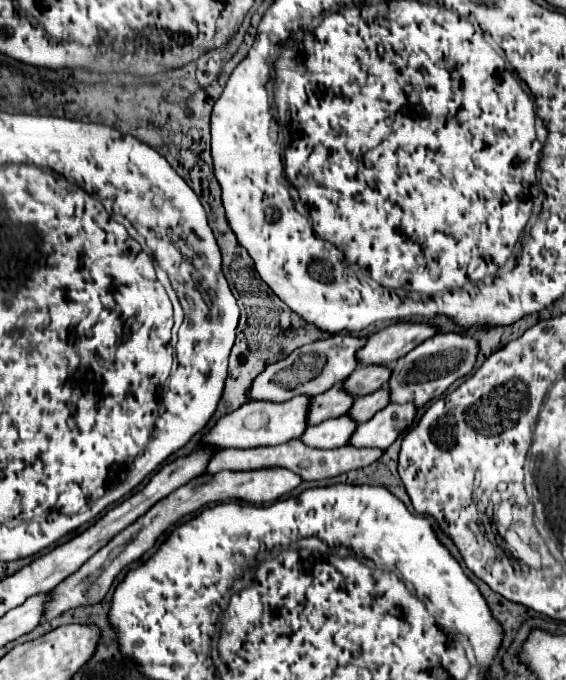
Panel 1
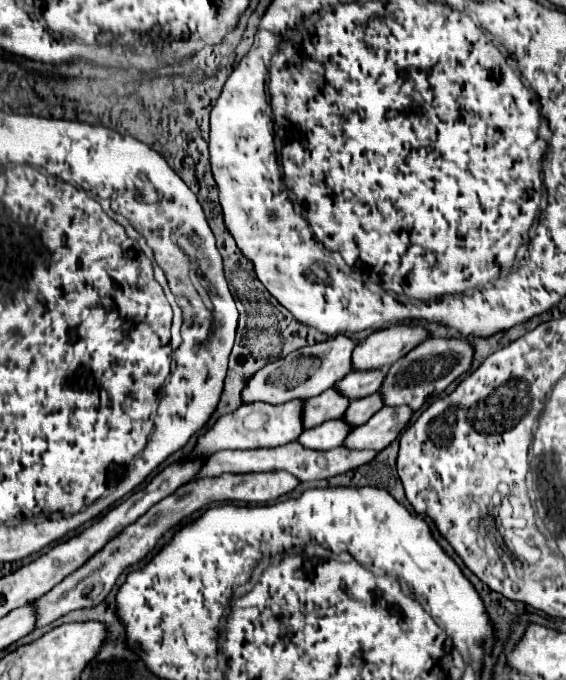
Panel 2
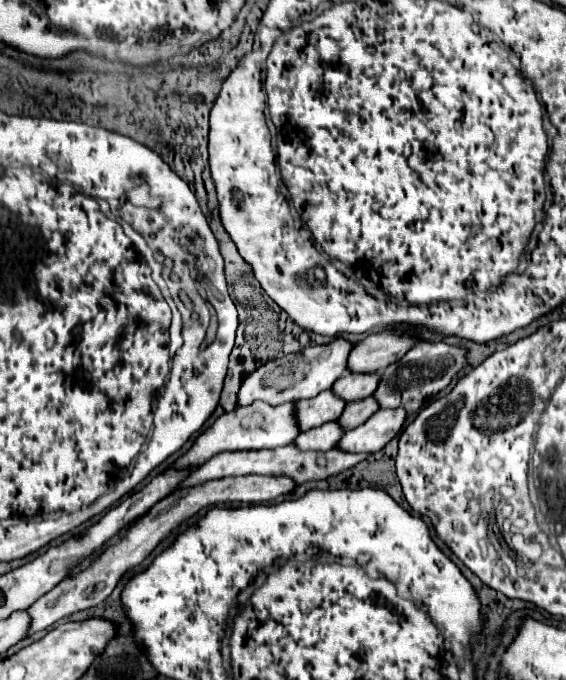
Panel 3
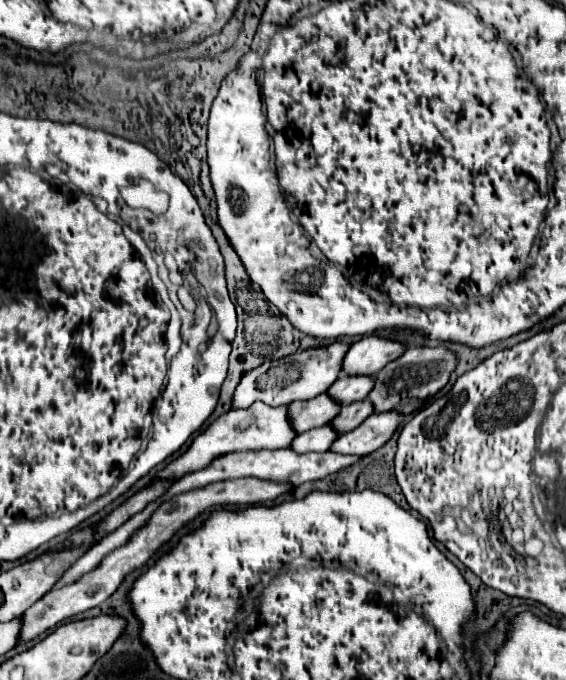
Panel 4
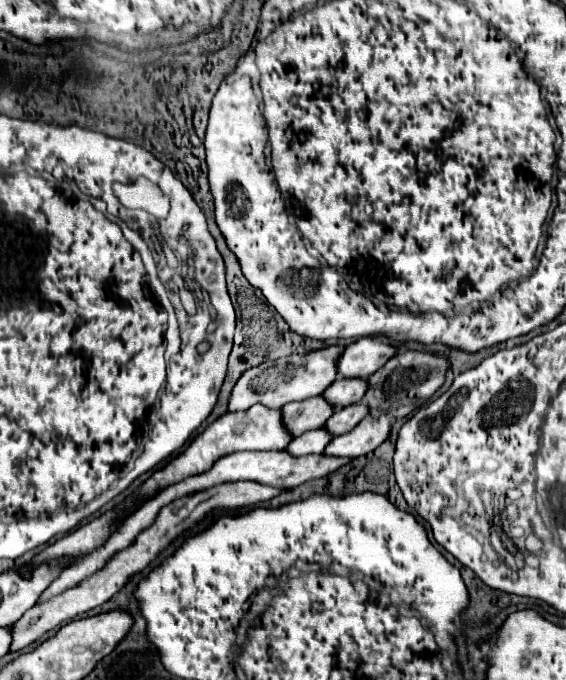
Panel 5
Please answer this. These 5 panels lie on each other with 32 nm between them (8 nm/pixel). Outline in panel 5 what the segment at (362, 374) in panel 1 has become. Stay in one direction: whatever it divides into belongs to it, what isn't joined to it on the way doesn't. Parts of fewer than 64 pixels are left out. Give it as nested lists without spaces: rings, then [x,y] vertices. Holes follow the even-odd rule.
[[[338,376],[334,384],[330,384],[324,392],[328,396],[330,404],[336,404],[336,408],[360,402],[368,390],[368,380],[366,378],[344,378]]]

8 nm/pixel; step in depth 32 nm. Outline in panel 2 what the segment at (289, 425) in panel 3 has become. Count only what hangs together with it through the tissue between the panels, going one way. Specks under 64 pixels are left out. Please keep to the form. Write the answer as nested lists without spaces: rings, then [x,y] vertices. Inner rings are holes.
[[[290,400],[286,404],[266,404],[266,402],[252,402],[242,404],[236,412],[226,414],[216,420],[216,424],[198,438],[198,444],[190,456],[210,456],[218,450],[248,450],[248,448],[274,448],[288,444],[296,440],[302,430],[302,412],[304,412],[304,400]]]

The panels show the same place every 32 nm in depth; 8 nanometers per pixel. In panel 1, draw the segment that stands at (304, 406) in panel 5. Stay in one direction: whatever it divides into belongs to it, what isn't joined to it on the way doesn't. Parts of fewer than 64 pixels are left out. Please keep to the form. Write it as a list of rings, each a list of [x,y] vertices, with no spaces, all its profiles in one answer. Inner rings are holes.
[[[336,384],[328,392],[312,398],[312,410],[308,412],[308,424],[320,424],[328,418],[338,418],[350,412],[354,404],[354,396],[344,390],[344,386]]]

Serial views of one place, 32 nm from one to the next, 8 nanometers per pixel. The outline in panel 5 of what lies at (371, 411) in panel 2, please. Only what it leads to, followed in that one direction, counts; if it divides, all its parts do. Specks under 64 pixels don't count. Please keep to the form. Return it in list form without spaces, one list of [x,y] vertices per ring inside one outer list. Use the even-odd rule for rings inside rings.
[[[358,402],[358,404],[350,404],[350,406],[344,406],[340,410],[336,410],[336,416],[332,416],[332,420],[326,422],[326,426],[330,428],[330,432],[334,436],[340,436],[340,434],[346,434],[350,432],[356,424],[360,424],[366,416],[370,414],[368,406],[364,402]]]

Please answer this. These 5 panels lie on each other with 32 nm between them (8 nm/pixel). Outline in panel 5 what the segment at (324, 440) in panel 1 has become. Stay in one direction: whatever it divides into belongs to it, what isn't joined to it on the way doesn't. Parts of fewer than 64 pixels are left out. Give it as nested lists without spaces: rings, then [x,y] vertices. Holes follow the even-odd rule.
[[[318,428],[312,432],[304,432],[302,436],[294,438],[292,444],[288,444],[288,452],[296,456],[306,456],[306,454],[322,454],[324,448],[332,442],[332,434],[326,428]]]

